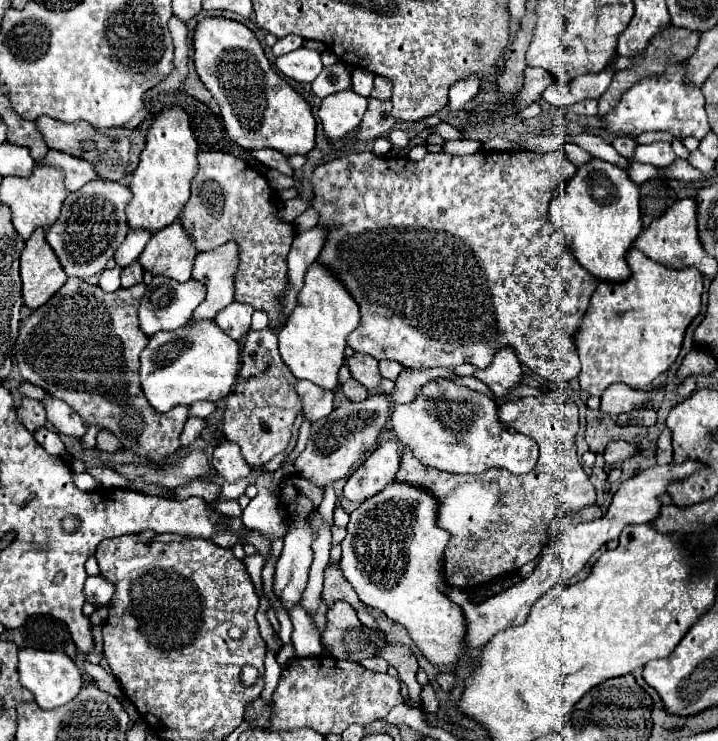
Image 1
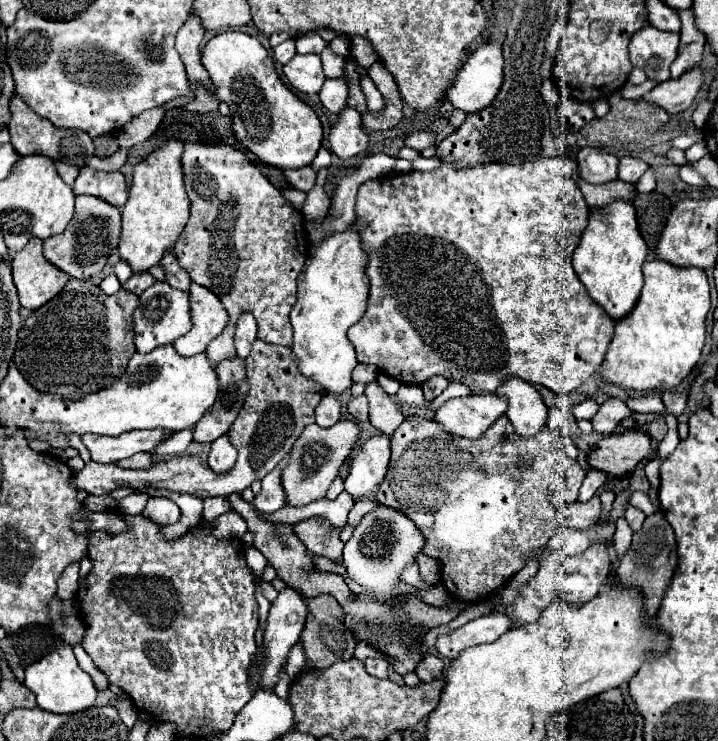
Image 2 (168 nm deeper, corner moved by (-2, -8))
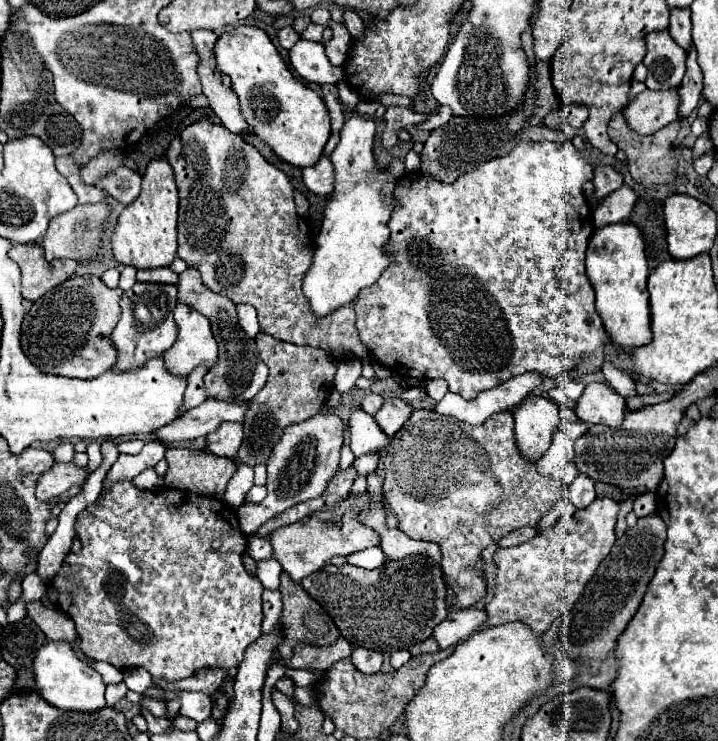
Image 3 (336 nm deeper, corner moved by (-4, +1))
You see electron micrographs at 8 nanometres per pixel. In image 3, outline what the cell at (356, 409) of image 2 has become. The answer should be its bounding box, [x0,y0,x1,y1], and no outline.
[360,393,384,415]

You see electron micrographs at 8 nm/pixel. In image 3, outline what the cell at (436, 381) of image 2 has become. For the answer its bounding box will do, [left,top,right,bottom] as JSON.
[426,379,448,401]

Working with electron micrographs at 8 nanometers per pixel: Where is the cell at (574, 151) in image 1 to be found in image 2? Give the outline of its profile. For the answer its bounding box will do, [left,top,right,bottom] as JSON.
[576,148,618,184]

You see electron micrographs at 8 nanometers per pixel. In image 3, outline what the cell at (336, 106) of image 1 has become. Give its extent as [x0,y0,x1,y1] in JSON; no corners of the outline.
[304,115,400,317]

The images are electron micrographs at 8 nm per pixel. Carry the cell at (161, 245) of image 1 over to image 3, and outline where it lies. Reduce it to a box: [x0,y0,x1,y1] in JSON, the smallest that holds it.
[178,269,268,399]

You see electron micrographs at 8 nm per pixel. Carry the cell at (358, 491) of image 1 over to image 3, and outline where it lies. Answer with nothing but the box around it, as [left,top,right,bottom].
[348,407,390,457]

